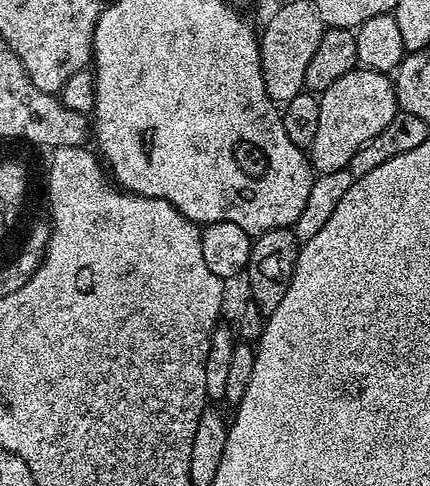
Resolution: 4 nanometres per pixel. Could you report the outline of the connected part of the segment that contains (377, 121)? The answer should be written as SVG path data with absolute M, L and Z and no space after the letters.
M361 66L344 74L344 78L336 78L336 82L318 96L318 101L320 130L316 130L316 138L308 149L308 159L318 174L349 168L356 150L376 138L376 134L380 134L400 111L393 79L385 72Z

